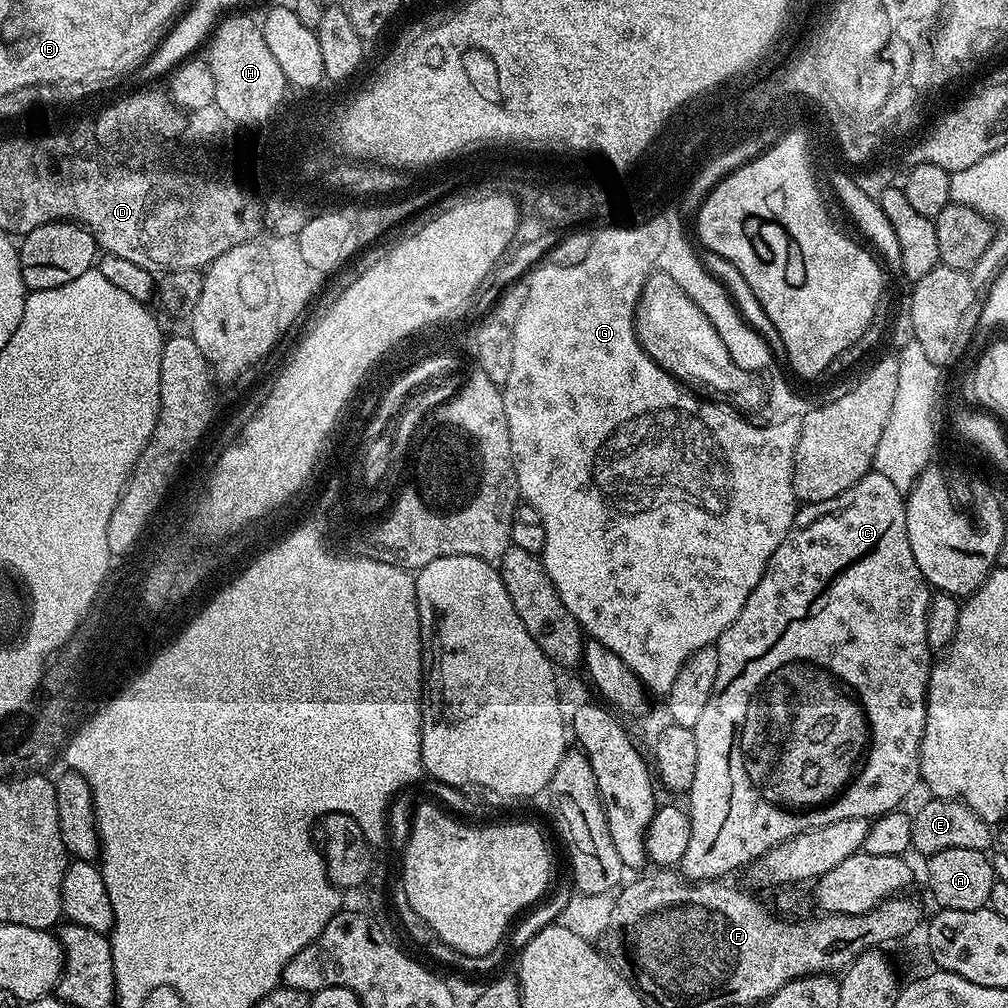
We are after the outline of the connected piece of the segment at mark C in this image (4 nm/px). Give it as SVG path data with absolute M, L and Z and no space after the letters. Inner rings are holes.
M873 470L834 498L797 507L794 522L790 530L786 530L786 538L782 538L778 550L770 554L758 586L754 586L750 598L746 598L746 606L742 606L742 614L734 618L732 625L716 641L718 678L714 678L710 702L706 702L694 729L698 758L694 782L686 793L686 811L692 820L692 833L686 854L682 854L678 865L683 879L719 881L739 864L747 865L784 840L811 828L821 828L842 818L875 818L897 811L908 791L918 784L920 739L926 722L924 700L928 696L928 674L932 671L934 656L926 638L930 585L918 570L918 562L914 562L914 550L906 534L905 499L905 493L896 489L889 478Z

